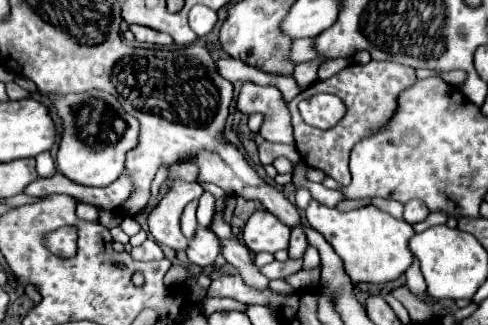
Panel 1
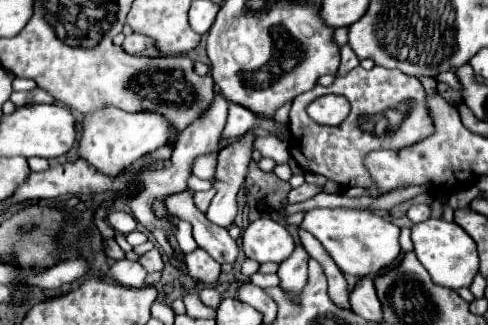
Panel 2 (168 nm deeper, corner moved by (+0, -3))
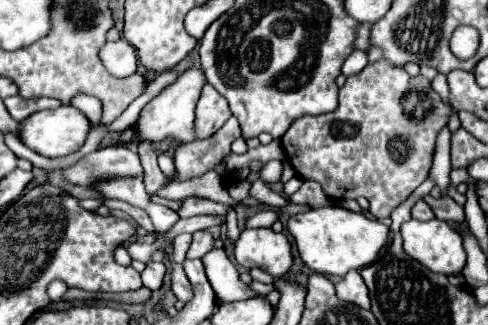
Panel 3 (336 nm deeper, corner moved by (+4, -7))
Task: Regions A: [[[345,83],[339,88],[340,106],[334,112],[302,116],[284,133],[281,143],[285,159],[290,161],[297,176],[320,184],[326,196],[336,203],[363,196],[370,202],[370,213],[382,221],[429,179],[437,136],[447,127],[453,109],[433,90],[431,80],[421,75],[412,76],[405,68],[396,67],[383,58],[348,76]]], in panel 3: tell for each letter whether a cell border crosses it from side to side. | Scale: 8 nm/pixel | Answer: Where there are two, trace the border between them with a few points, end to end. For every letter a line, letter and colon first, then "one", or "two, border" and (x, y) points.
A: one

